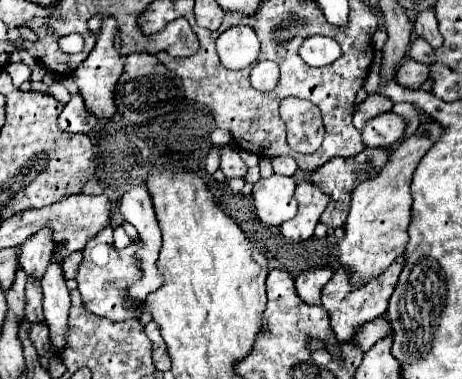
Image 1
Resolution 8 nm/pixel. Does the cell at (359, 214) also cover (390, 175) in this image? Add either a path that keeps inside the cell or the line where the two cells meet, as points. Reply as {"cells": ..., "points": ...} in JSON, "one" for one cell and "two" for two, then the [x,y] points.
{"cells":"one","points":[[360,208]]}

